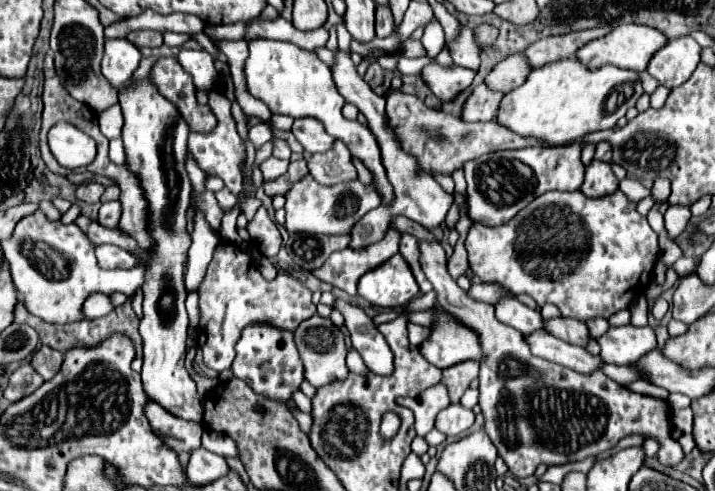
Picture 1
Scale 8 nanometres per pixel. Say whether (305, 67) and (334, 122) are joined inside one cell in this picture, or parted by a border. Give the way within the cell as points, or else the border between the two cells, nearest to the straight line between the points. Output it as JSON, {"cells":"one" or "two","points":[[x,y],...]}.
{"cells":"one","points":[[329,104]]}

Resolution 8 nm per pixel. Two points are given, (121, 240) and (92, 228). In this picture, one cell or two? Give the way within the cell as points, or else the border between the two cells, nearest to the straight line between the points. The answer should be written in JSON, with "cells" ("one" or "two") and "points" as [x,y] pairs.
{"cells":"one","points":[[106,235]]}

